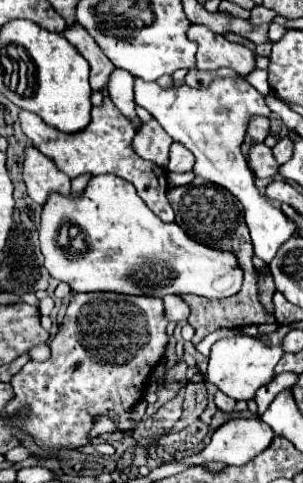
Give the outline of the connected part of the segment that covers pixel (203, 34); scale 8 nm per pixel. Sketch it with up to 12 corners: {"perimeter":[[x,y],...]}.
{"perimeter":[[190,25],[198,43],[196,67],[230,67],[240,77],[254,69],[254,53],[206,25]]}

